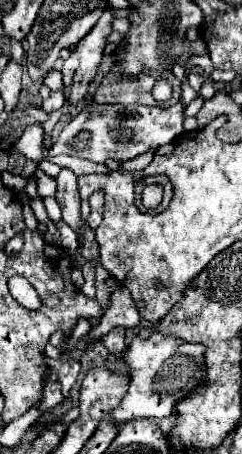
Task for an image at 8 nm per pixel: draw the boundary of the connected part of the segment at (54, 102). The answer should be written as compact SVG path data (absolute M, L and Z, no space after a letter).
M51 91L51 95L43 101L43 109L47 113L53 113L57 109L61 109L65 103L65 97L63 97L63 91Z

